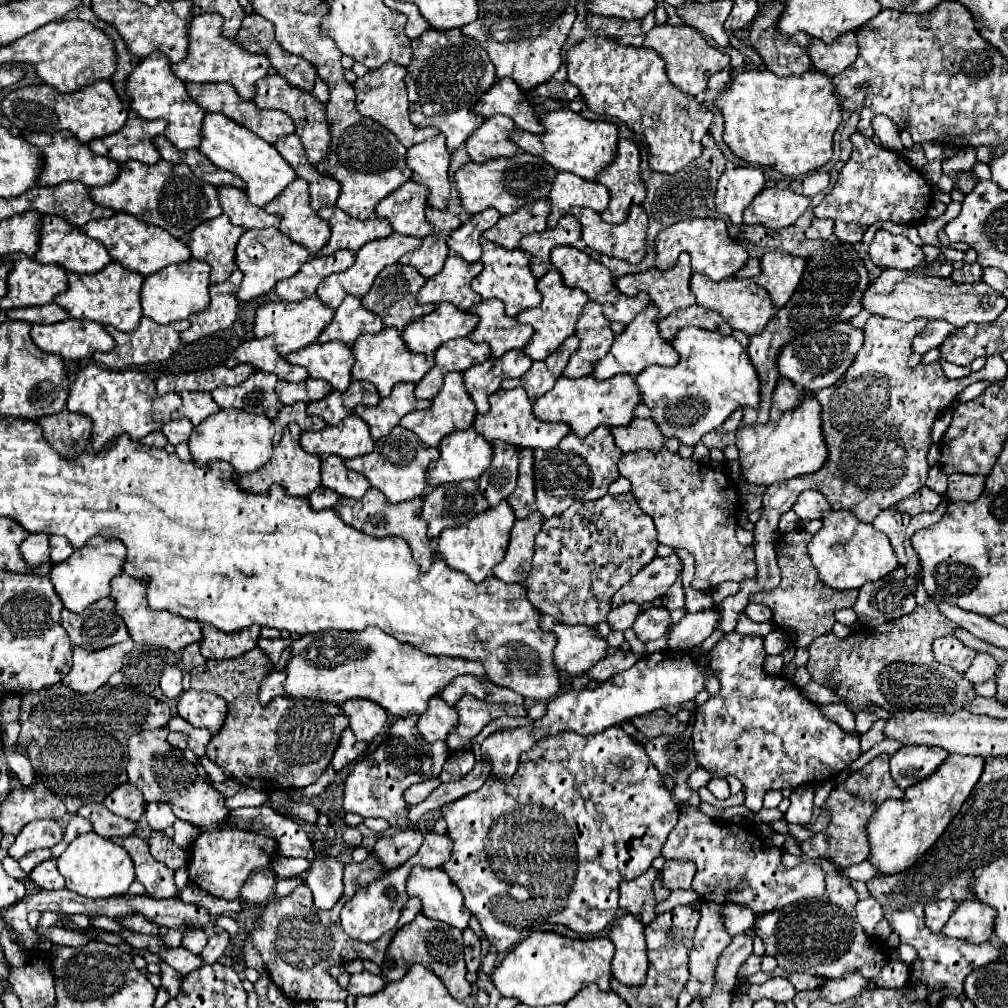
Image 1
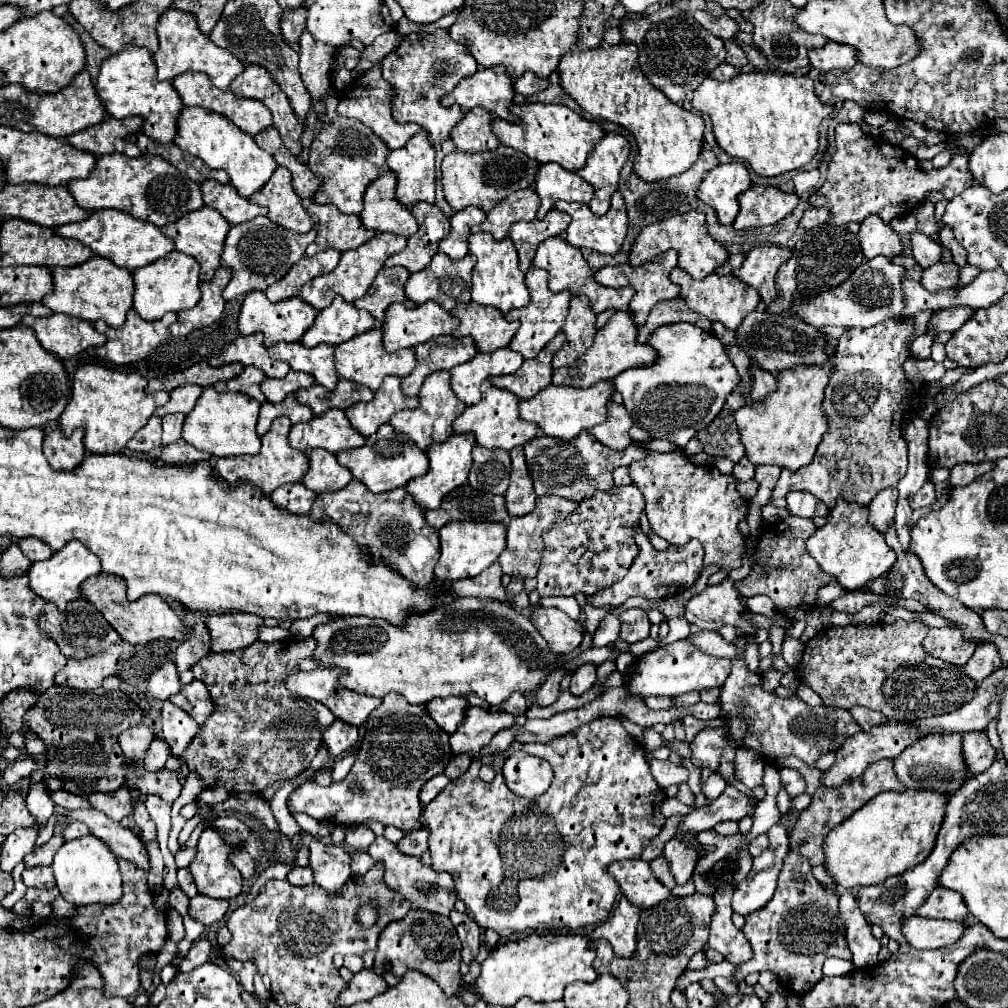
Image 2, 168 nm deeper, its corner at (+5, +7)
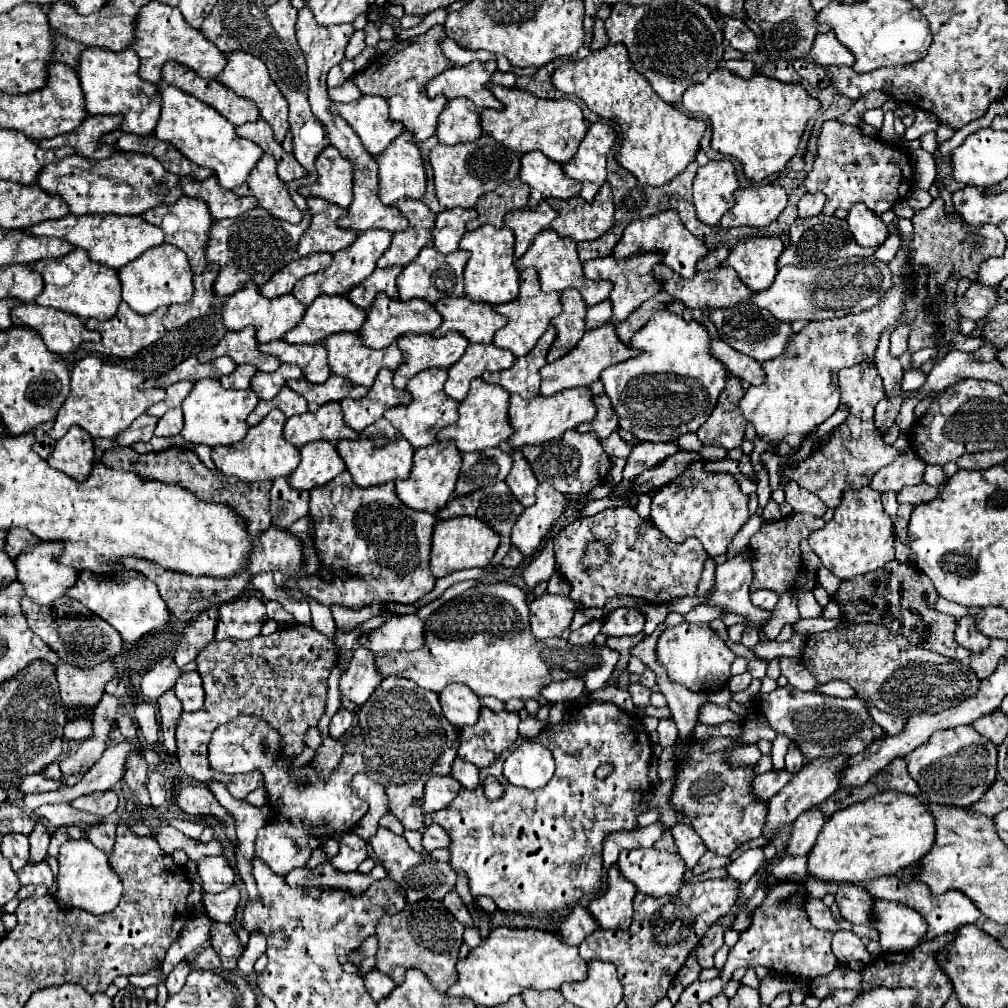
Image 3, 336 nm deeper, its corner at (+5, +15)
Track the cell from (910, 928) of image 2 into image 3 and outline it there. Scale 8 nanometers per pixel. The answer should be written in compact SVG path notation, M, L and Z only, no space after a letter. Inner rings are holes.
M885 899L875 901L875 927L881 933L883 953L901 953L915 949L927 933L927 921L907 905L897 905Z

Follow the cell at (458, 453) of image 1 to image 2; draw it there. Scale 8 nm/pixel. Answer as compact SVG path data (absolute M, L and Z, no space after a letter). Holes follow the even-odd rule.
M451 435L443 443L433 443L425 453L429 457L429 471L423 477L415 477L405 485L405 491L413 497L413 501L421 509L439 509L441 501L457 487L467 483L469 465L471 465L471 449L473 449L473 435Z

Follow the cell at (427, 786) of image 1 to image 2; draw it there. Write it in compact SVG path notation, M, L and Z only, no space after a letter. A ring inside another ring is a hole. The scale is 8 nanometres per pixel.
M437 775L437 777L429 779L429 781L423 785L423 789L421 789L421 803L423 803L423 805L429 805L447 783L449 783L449 777L445 777L445 775Z

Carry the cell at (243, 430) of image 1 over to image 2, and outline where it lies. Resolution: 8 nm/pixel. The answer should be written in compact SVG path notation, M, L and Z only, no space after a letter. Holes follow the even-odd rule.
M205 387L193 411L185 417L183 439L195 449L207 451L213 457L237 457L237 455L257 455L261 439L255 431L259 417L259 403L243 393L219 393L213 387Z

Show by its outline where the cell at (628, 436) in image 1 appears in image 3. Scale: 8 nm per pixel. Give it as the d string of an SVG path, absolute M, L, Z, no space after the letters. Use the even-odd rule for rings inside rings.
M597 395L595 399L595 405L597 405L597 417L591 421L591 423L583 423L577 427L577 431L585 433L585 431L595 431L599 441L605 441L609 437L609 433L617 431L619 427L619 421L617 421L617 415L613 413L613 407L611 407L611 401L609 397L605 395Z

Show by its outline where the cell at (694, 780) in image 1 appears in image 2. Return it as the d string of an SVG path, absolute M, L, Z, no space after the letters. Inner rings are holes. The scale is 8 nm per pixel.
M659 759L651 761L651 775L657 781L657 785L663 789L669 785L679 785L681 781L689 779L689 773L685 767L679 767L671 761L659 761Z

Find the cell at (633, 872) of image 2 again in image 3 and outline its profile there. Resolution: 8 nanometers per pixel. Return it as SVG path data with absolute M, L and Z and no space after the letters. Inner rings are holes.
M623 849L617 859L617 869L651 897L673 895L683 885L685 863L679 855L657 849Z

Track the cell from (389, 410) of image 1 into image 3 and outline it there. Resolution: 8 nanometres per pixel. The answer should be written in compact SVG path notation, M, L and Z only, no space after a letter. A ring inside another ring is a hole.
M381 369L373 387L369 389L369 395L363 399L343 399L343 419L345 423L355 429L363 431L367 425L375 423L377 419L383 417L383 413L389 407L411 403L411 393L407 389L399 391L393 387L393 371Z

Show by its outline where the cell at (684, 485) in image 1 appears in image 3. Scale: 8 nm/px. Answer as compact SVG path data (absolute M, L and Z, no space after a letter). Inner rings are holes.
M693 461L687 465L681 477L675 477L671 483L663 485L651 503L651 521L675 543L695 537L703 543L709 557L725 555L735 533L747 523L747 495L741 493L739 483L731 473L705 471L705 461Z

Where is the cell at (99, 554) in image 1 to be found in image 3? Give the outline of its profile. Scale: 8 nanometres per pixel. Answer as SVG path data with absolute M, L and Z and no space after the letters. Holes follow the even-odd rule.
M51 541L51 543L39 543L35 547L29 547L25 553L21 553L15 559L17 565L17 579L25 589L25 595L33 599L39 605L51 605L55 599L63 597L67 589L71 589L79 577L79 571L73 567L61 567L57 557L61 555L61 541Z

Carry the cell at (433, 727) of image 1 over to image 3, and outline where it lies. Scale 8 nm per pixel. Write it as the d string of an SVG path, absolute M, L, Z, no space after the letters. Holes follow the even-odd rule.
M447 685L439 693L439 701L445 717L457 727L473 725L479 717L479 697L467 685Z

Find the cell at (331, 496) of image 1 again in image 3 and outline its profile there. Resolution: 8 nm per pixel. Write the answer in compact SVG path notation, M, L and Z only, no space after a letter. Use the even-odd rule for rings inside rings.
M285 477L275 479L271 487L271 513L273 525L283 529L291 527L309 513L309 493L293 489Z

